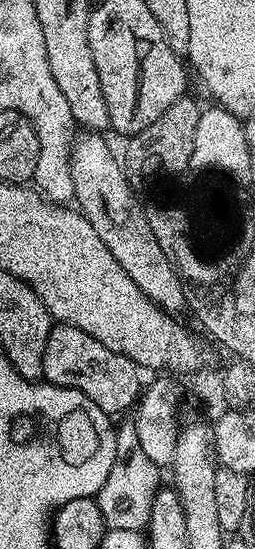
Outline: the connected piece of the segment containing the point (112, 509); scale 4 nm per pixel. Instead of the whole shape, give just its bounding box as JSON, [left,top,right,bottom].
[97,421,161,531]

